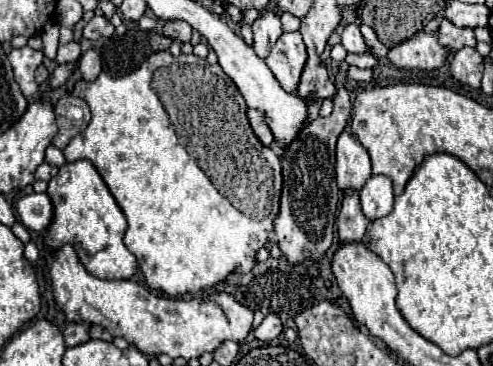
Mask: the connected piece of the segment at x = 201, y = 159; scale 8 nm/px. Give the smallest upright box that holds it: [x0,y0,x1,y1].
[63,51,283,297]

